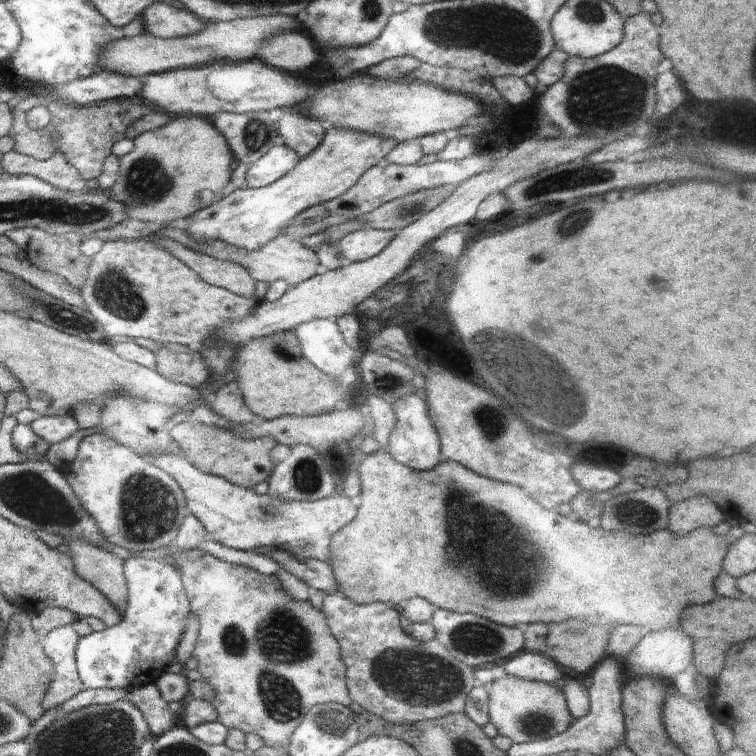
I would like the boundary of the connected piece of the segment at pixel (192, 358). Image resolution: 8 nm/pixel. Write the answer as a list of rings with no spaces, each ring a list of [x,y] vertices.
[[[134,339],[154,353],[156,369],[169,381],[203,388],[210,378],[209,370],[197,349],[178,343],[157,343],[152,339]]]

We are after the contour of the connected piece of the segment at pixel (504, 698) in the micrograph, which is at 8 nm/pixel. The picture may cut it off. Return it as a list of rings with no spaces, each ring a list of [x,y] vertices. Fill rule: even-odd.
[[[498,670],[496,678],[485,685],[488,693],[489,717],[500,736],[514,743],[527,743],[552,738],[563,733],[571,724],[571,712],[564,692],[554,684],[512,676]]]

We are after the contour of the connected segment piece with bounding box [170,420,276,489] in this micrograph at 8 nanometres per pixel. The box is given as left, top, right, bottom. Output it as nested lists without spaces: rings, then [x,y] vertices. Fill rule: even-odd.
[[[190,420],[184,424],[176,424],[170,430],[170,436],[184,452],[186,460],[202,472],[225,478],[232,484],[253,489],[259,482],[268,481],[274,464],[270,464],[270,452],[276,446],[273,438],[242,439],[233,432],[205,425]],[[254,462],[254,464],[248,464]]]

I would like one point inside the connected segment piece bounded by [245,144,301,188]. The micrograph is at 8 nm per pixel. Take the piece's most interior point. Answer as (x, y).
(280, 159)

